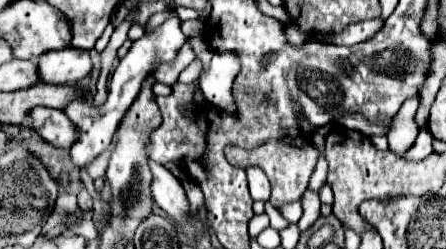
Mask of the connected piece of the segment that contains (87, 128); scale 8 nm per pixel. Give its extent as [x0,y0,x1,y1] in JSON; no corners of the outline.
[63,16,183,168]

